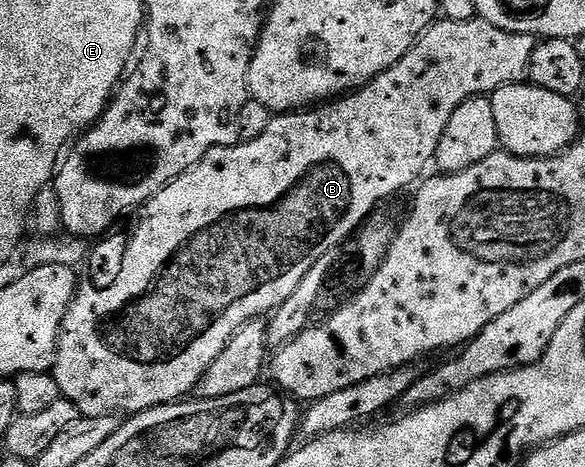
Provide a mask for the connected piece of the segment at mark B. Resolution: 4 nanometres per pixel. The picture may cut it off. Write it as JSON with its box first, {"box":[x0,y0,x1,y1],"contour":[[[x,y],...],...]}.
{"box":[50,19,537,417],"contour":[[[440,19],[424,30],[420,40],[405,57],[394,63],[394,67],[380,73],[367,85],[362,85],[331,103],[324,103],[307,111],[273,116],[270,127],[266,127],[266,131],[262,131],[258,139],[240,141],[234,145],[220,145],[210,150],[194,167],[175,177],[169,185],[162,187],[162,191],[155,193],[145,205],[135,210],[131,218],[133,221],[125,229],[117,228],[101,236],[93,244],[97,245],[88,257],[88,274],[85,277],[83,274],[82,280],[77,284],[74,299],[64,316],[64,328],[56,348],[56,361],[50,370],[60,388],[61,398],[74,403],[81,417],[97,417],[107,413],[135,415],[187,398],[210,367],[210,363],[214,363],[214,359],[222,355],[232,336],[246,322],[263,318],[282,303],[286,303],[294,287],[302,283],[306,271],[310,271],[310,267],[314,267],[314,263],[318,263],[322,255],[332,253],[339,241],[346,240],[352,232],[353,236],[371,218],[368,216],[375,211],[376,205],[382,204],[387,197],[402,192],[407,185],[415,186],[425,176],[424,168],[433,164],[438,151],[438,139],[442,139],[442,131],[446,131],[446,123],[450,123],[450,115],[454,115],[459,105],[466,103],[466,99],[471,97],[491,95],[504,85],[520,83],[527,78],[532,52],[537,44],[537,38],[531,37],[529,33],[508,33],[502,27],[494,27],[494,23],[483,19]]]}

